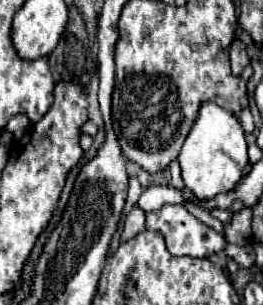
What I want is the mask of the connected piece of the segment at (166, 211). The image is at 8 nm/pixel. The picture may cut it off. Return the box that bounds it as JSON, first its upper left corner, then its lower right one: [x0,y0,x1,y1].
[146,204,226,258]

